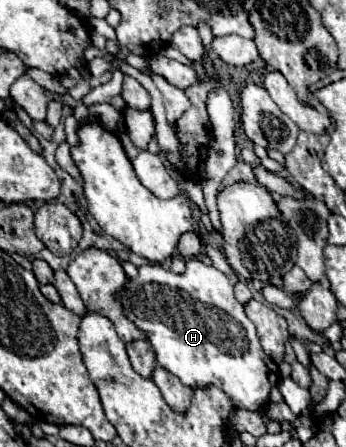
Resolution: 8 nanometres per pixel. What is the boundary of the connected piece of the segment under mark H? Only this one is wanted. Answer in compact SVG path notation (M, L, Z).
M190 259L186 261L186 271L180 275L164 269L162 265L142 265L140 275L136 279L126 279L124 287L114 293L114 299L120 303L124 315L144 333L146 341L150 341L156 351L156 361L174 373L186 387L204 387L208 383L218 385L228 393L234 407L248 411L262 411L260 407L268 403L278 367L262 351L256 327L246 317L244 307L236 301L232 283L214 265L206 265L200 259Z

